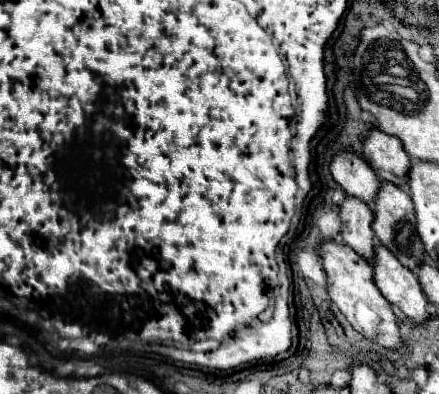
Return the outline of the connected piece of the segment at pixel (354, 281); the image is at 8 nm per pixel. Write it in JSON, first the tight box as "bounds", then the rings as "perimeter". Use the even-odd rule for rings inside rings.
{"bounds":[320,240,402,348],"perimeter":[[[324,240],[320,244],[320,260],[324,264],[324,272],[328,276],[328,296],[340,308],[340,312],[348,318],[348,322],[368,340],[384,348],[402,346],[398,332],[398,318],[390,308],[390,302],[380,294],[374,284],[372,264],[368,264],[362,256],[358,256],[350,246],[338,244],[334,240]]]}

